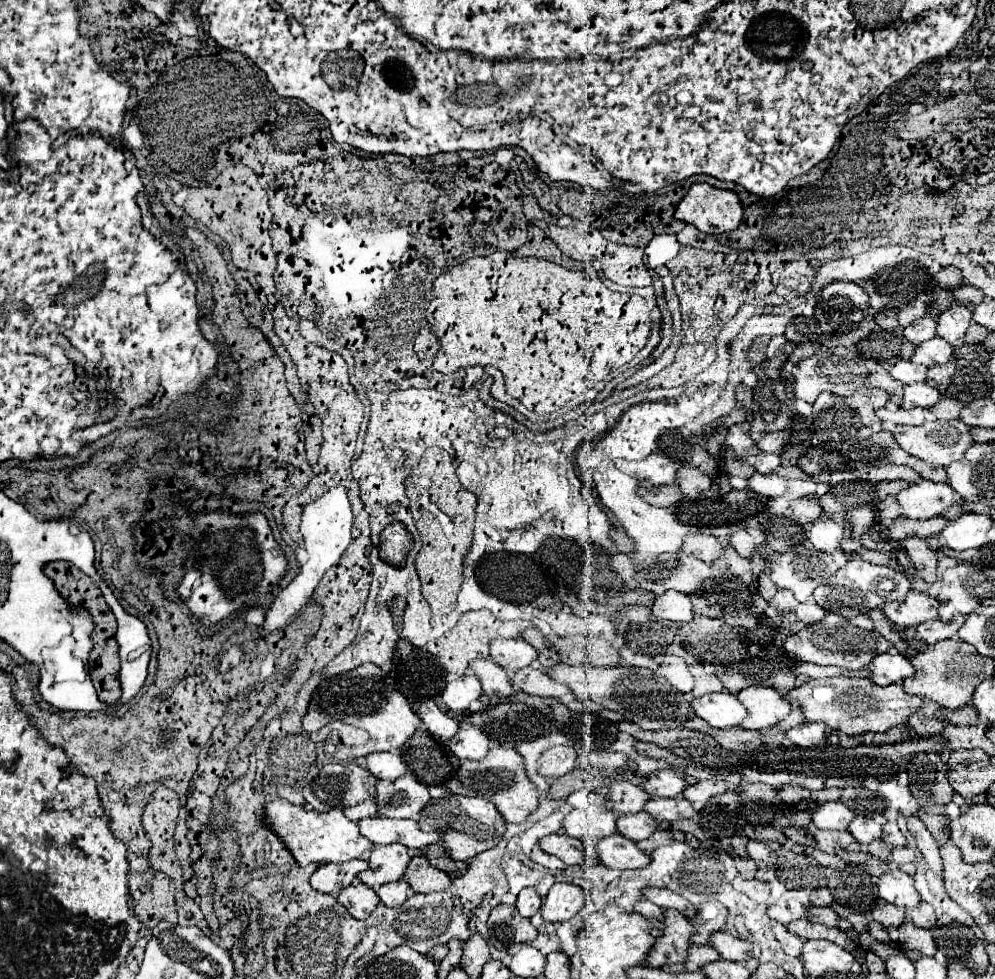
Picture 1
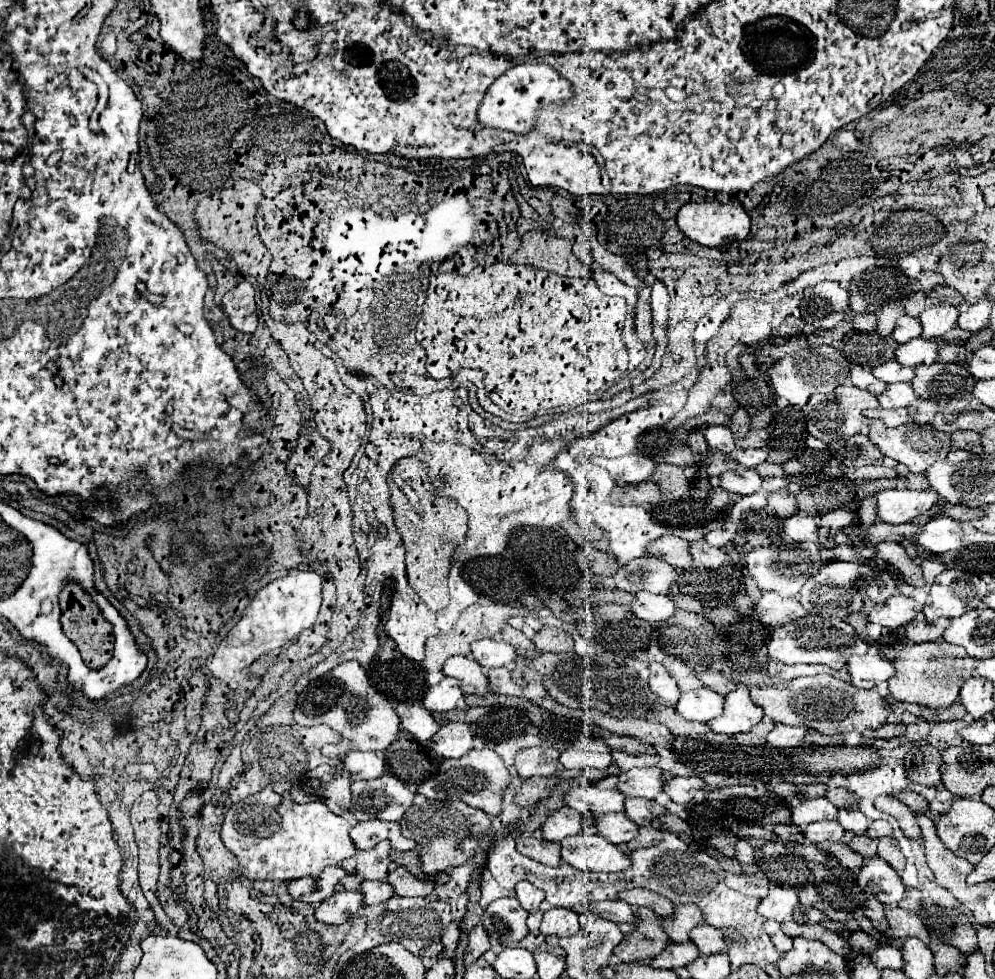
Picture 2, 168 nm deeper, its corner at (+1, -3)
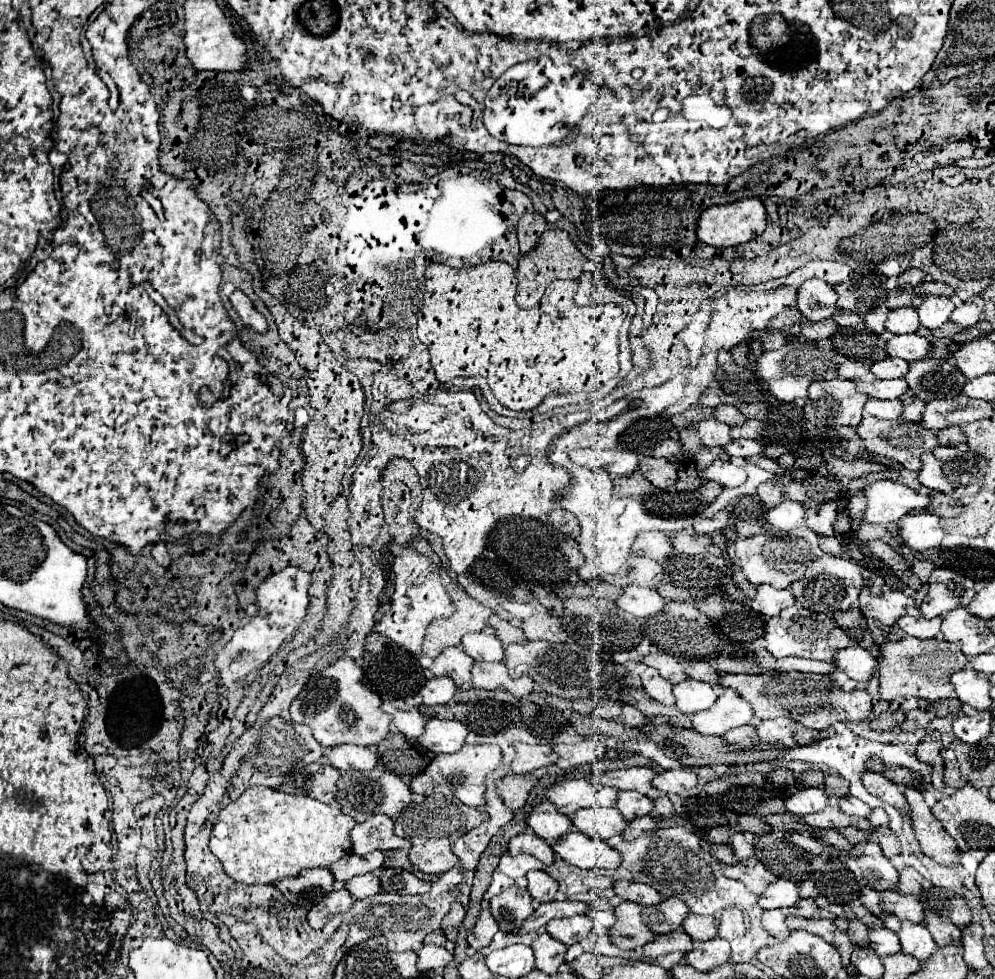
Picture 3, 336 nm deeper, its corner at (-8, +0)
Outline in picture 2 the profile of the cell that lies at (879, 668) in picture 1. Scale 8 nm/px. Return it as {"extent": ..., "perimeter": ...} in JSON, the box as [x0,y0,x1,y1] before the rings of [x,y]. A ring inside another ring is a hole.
{"extent":[847,652,895,688],"perimeter":[[[869,652],[863,656],[851,656],[847,660],[849,684],[855,688],[873,688],[877,682],[887,682],[895,676],[895,668],[889,660],[883,660],[877,652]]]}

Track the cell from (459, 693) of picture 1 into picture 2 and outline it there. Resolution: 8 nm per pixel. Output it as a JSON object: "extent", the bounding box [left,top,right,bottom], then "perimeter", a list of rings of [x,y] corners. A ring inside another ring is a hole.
{"extent":[423,678,465,712],"perimeter":[[[443,678],[437,686],[431,686],[423,696],[423,706],[429,712],[447,712],[447,710],[463,710],[465,694],[459,688],[459,680]]]}

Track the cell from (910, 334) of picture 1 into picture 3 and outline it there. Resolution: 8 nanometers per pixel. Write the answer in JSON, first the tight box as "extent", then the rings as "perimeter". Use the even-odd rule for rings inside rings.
{"extent":[886,307,920,335],"perimeter":[[[902,307],[902,309],[894,309],[888,315],[886,321],[886,329],[896,333],[896,335],[904,335],[904,333],[916,333],[920,327],[918,321],[918,313],[912,307]]]}

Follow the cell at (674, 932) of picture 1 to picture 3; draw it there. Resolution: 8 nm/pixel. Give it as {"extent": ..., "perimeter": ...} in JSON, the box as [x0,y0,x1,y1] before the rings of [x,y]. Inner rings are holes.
{"extent":[610,901,656,951],"perimeter":[[[624,901],[614,909],[618,921],[610,929],[610,939],[616,947],[624,951],[640,951],[650,941],[656,939],[656,933],[642,921],[640,905]]]}

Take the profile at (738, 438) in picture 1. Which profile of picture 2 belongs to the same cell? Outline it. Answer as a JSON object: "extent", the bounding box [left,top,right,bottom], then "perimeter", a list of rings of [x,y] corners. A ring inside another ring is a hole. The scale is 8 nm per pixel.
{"extent":[701,426,735,454],"perimeter":[[[705,426],[701,432],[703,432],[709,448],[717,448],[725,454],[729,454],[735,448],[733,432],[727,426]]]}

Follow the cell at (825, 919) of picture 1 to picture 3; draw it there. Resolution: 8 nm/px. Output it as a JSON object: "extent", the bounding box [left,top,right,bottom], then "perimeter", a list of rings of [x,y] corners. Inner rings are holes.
{"extent":[789,898,819,919],"perimeter":[[[812,898],[800,899],[800,901],[796,903],[794,907],[789,908],[791,915],[801,916],[806,919],[813,918],[817,914],[818,910],[819,908],[815,900]]]}

